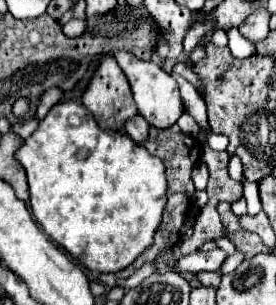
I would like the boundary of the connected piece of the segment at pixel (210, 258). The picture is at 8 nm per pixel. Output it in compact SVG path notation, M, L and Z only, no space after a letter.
M219 248L209 250L209 252L193 252L189 256L183 256L177 262L177 270L187 270L187 272L201 272L201 270L209 270L209 272L219 272L221 264L225 262L227 254Z

